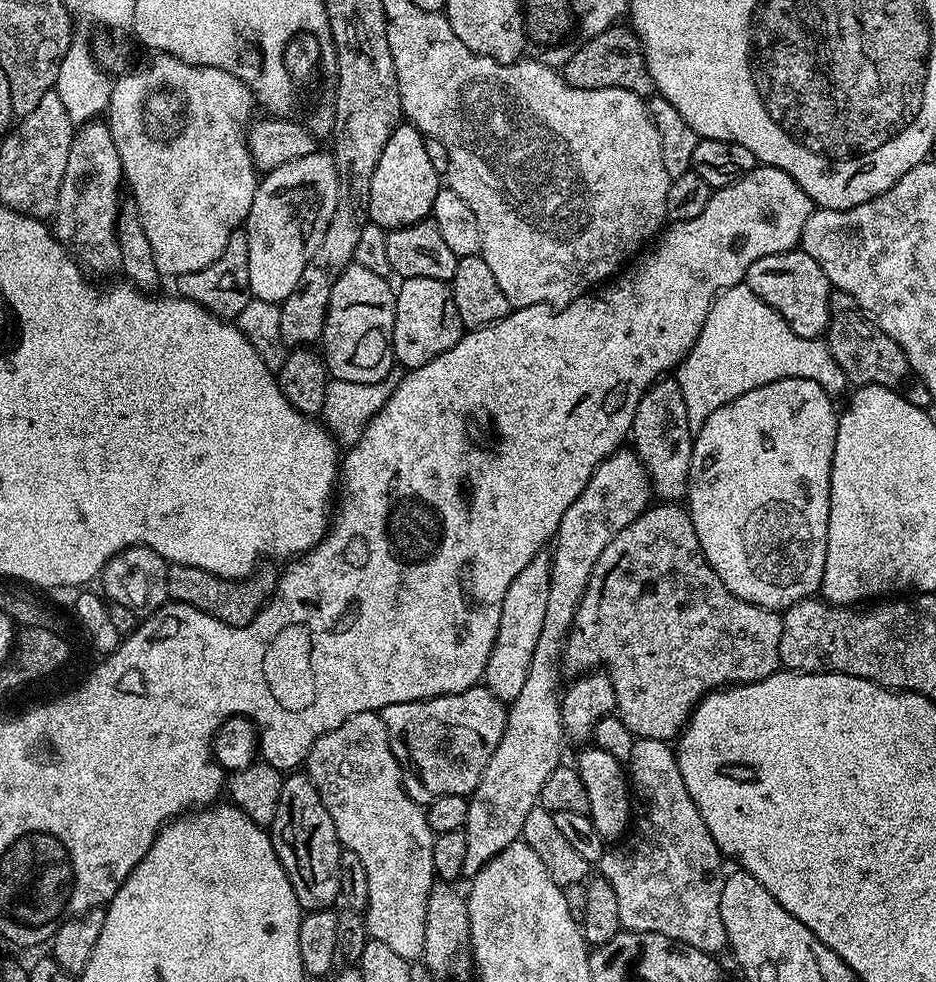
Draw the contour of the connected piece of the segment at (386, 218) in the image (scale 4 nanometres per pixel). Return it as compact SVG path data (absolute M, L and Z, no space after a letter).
M401 123L394 134L390 134L390 142L386 142L382 158L378 158L378 170L374 170L374 182L370 182L368 219L380 228L405 228L432 215L434 198L442 187L442 176L434 170L426 155L424 137L424 133L411 124Z

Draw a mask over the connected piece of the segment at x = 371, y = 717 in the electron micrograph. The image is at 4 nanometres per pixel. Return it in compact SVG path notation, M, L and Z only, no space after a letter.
M379 711L354 714L342 726L322 734L308 751L308 777L314 782L330 818L334 818L336 833L347 851L358 854L366 870L368 906L363 913L369 937L386 942L390 950L402 954L409 962L424 955L424 927L426 926L426 898L434 880L432 871L432 842L434 834L424 817L424 808L415 804L404 792L400 767L390 750L386 726Z

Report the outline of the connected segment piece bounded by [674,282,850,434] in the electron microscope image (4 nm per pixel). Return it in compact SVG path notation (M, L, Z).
M744 282L717 295L694 346L675 369L674 378L682 386L686 418L694 434L718 406L734 402L734 398L746 394L746 390L782 378L806 378L818 382L818 386L833 398L839 397L839 392L850 384L823 339L811 340L794 334L782 314L766 306L766 302L762 302L762 298L758 298L758 294Z

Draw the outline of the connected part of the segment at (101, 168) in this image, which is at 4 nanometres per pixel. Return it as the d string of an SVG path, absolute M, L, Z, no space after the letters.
M89 122L81 124L75 129L75 136L72 145L69 148L69 158L66 163L66 172L62 177L61 190L58 192L57 206L54 213L54 231L57 240L72 253L73 257L78 258L78 263L81 269L92 272L116 272L120 267L120 255L118 254L118 238L116 237L116 219L118 218L118 210L122 203L122 195L120 196L120 188L122 192L122 185L125 183L124 171L122 170L122 162L118 158L118 146L114 146L114 138L110 134L107 123L104 122Z

